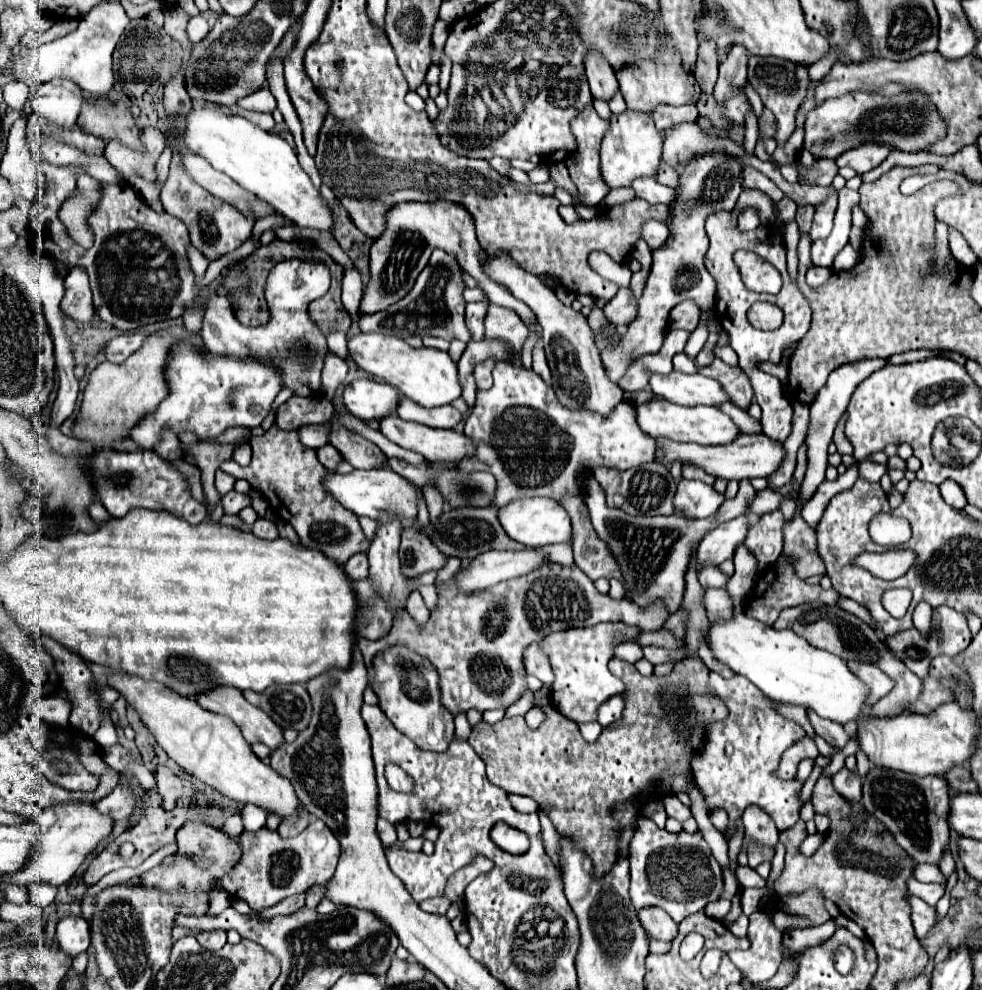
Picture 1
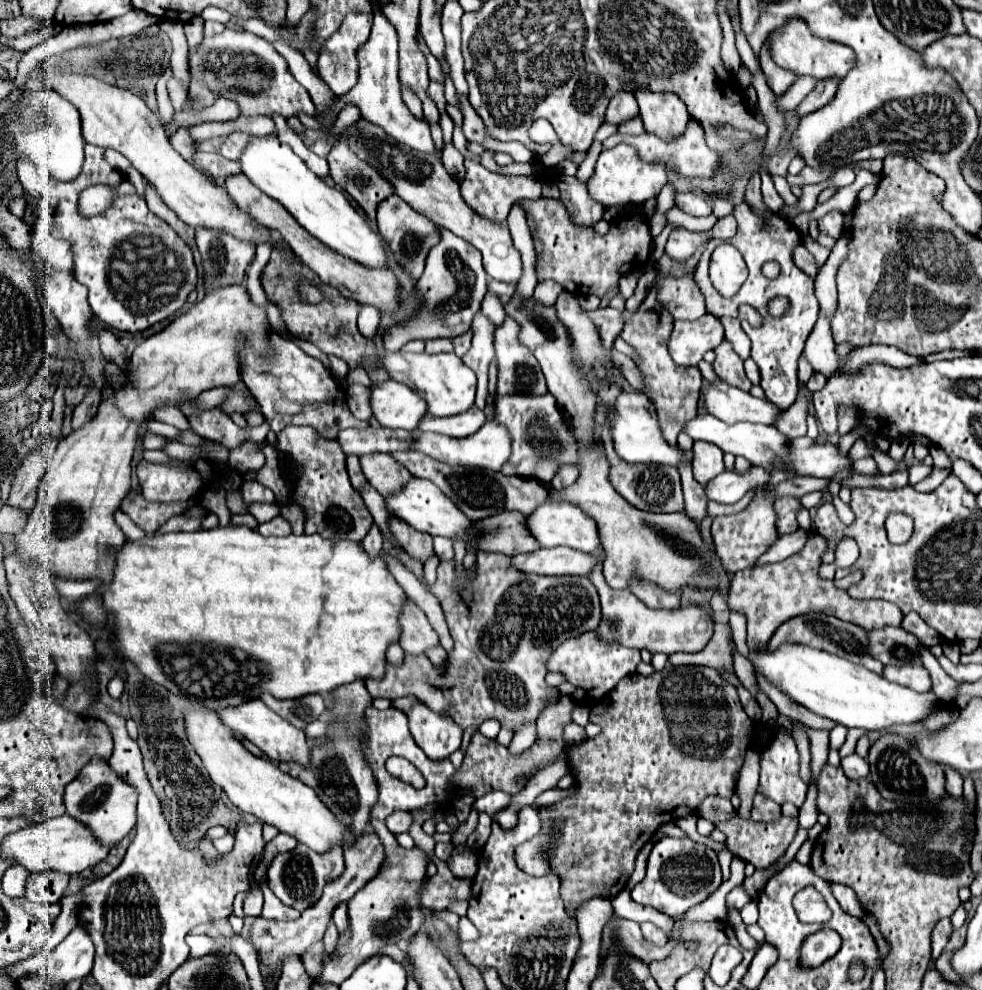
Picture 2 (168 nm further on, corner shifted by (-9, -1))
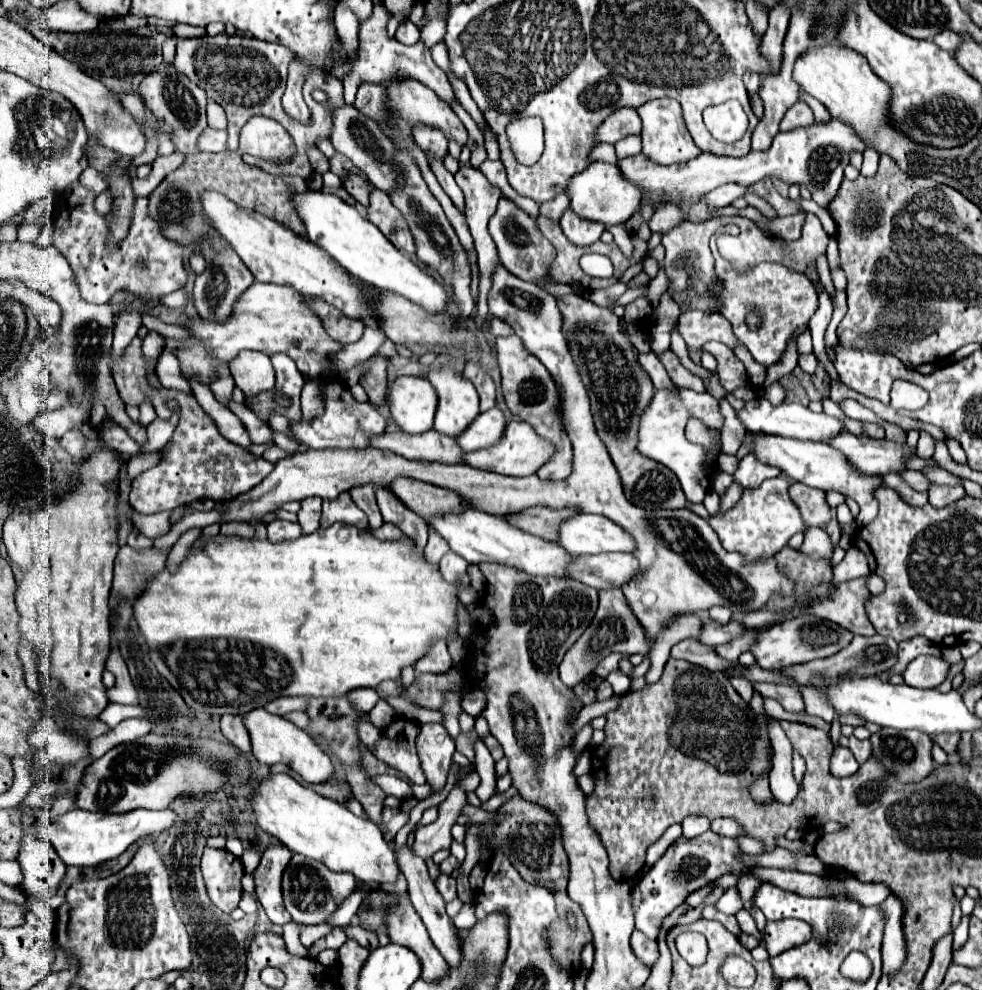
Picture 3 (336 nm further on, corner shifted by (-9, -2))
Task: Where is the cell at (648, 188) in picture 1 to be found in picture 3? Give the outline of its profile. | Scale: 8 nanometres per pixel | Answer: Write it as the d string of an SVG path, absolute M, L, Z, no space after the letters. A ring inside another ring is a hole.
M724 184L716 190L712 190L710 194L706 194L706 200L712 204L712 206L730 206L736 198L744 196L748 190L748 186L740 186L740 184Z

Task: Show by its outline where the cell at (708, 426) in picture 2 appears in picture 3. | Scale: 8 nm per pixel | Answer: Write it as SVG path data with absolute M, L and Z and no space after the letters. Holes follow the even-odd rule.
M760 436L752 440L754 444L754 454L772 466L778 466L782 472L786 472L794 482L808 484L812 488L820 488L824 492L834 490L840 492L842 496L852 498L858 502L860 512L862 512L862 526L870 524L876 514L878 514L878 502L874 498L874 490L882 486L882 476L878 474L864 474L856 470L840 450L832 448L830 444L820 444L820 442L808 442L808 440L792 440L792 438L780 438L780 436Z

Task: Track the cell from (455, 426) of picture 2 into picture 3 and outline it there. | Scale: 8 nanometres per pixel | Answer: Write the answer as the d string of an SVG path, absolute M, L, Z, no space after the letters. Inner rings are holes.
M492 408L484 414L480 414L470 424L470 428L456 438L456 442L466 452L496 446L496 442L500 442L500 438L504 436L504 426L506 426L504 412L500 408Z

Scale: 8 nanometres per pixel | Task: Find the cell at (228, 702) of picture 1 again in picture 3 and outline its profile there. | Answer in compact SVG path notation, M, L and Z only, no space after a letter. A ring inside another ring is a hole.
M256 708L244 716L244 724L252 738L252 754L260 764L272 766L272 764L282 762L310 784L320 784L334 776L334 764L330 756L304 730L284 720L282 716L272 716L264 708Z

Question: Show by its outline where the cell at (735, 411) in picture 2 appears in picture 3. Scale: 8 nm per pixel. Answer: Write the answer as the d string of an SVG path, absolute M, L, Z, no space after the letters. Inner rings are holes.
M764 398L746 402L744 410L738 412L738 418L744 422L746 430L750 430L750 432L760 432L762 430L764 434L776 434L776 436L796 438L796 440L812 440L812 442L822 442L822 444L826 444L832 438L836 438L838 434L846 432L844 426L842 426L842 422L838 418L826 416L824 412L814 414L806 406L794 404L794 402L782 402L780 406L772 408L772 404L768 400L764 400Z

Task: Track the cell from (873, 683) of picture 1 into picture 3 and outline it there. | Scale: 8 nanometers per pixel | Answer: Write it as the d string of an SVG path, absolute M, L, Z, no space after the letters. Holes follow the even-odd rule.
M920 656L912 660L906 668L904 682L914 688L936 688L940 686L950 672L950 664L944 658Z

